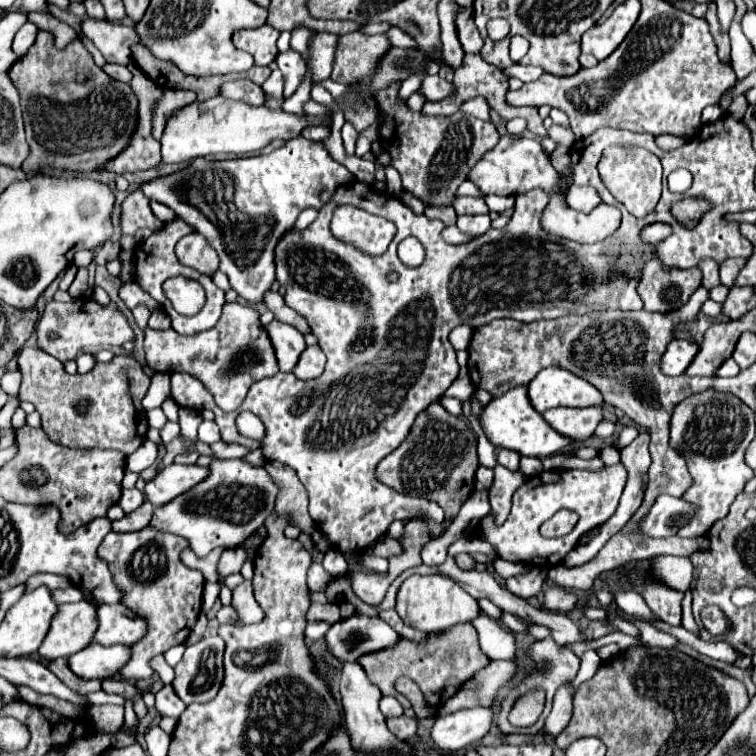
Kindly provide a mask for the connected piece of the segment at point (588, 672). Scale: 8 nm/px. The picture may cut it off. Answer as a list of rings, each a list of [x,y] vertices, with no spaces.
[[[585,651],[585,653],[583,653],[583,665],[581,665],[577,677],[571,681],[575,692],[577,691],[581,681],[587,681],[587,679],[591,679],[591,677],[597,673],[599,663],[601,663],[601,659],[597,657],[595,651]]]

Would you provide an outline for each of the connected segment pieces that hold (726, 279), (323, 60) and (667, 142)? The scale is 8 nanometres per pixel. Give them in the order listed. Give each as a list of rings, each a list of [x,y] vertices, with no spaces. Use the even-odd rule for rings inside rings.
[[[725,259],[725,263],[721,263],[721,283],[727,287],[733,287],[733,279],[737,277],[739,269],[743,267],[745,259]]]
[[[317,33],[313,37],[313,57],[310,61],[312,75],[330,77],[333,71],[335,51],[337,51],[337,39],[339,35],[335,33]]]
[[[659,135],[659,137],[657,137],[657,145],[659,145],[661,149],[665,149],[665,151],[683,147],[685,143],[689,143],[689,139],[685,139],[685,137],[675,137],[675,135]]]

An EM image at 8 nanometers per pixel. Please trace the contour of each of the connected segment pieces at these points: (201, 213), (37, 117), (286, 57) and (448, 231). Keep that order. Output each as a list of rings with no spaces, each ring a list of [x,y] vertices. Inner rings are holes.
[[[305,137],[289,139],[281,149],[271,151],[269,155],[241,157],[233,161],[207,161],[193,159],[189,167],[175,171],[165,177],[157,177],[141,185],[145,195],[151,195],[153,201],[167,203],[181,219],[201,233],[207,243],[217,251],[221,261],[221,271],[229,277],[231,287],[245,299],[263,299],[265,291],[271,289],[275,281],[275,265],[273,265],[273,249],[277,239],[295,225],[297,215],[307,207],[323,207],[331,193],[347,183],[353,175],[339,163],[335,163],[321,143],[309,141]]]
[[[39,31],[27,55],[9,69],[9,77],[21,97],[31,147],[23,163],[27,175],[41,173],[43,167],[89,173],[113,159],[129,143],[137,119],[137,99],[127,83],[111,79],[93,63],[81,39],[75,39],[65,49],[55,49],[53,37]]]
[[[289,49],[285,53],[279,53],[275,61],[277,61],[277,65],[279,65],[279,69],[285,77],[285,97],[289,97],[289,95],[295,93],[295,89],[303,81],[305,63],[303,63],[301,55],[297,55],[297,51],[293,51],[293,49]]]
[[[457,226],[446,227],[443,229],[443,239],[449,244],[462,244],[469,242],[469,237],[465,237],[463,233],[459,233]]]

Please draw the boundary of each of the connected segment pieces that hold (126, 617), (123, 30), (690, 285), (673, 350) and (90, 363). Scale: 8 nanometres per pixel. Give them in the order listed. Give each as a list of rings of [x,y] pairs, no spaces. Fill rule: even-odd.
[[[117,605],[97,607],[97,631],[93,641],[99,645],[133,645],[147,631],[147,625],[131,609]]]
[[[85,19],[81,21],[81,33],[93,41],[93,45],[103,53],[107,63],[119,65],[129,65],[131,61],[129,47],[139,41],[133,27],[125,27],[111,21]]]
[[[651,257],[645,261],[635,289],[645,303],[645,311],[669,313],[681,309],[699,285],[701,271],[697,267],[669,269],[657,257]]]
[[[673,339],[667,345],[659,367],[665,375],[681,375],[687,369],[687,365],[693,361],[695,355],[697,355],[695,343],[685,341],[685,339]]]
[[[81,353],[77,359],[77,367],[79,367],[79,373],[87,373],[87,371],[91,371],[93,367],[95,367],[95,357],[91,355],[91,353]]]

